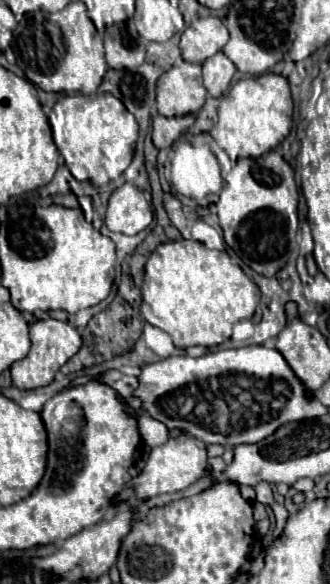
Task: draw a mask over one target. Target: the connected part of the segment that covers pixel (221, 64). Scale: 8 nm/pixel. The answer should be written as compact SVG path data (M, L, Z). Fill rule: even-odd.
M216 52L212 58L204 60L202 76L204 76L204 86L208 94L212 98L220 98L228 90L234 72L236 72L236 66L226 58L224 52Z

